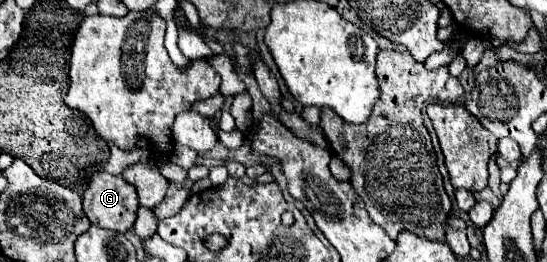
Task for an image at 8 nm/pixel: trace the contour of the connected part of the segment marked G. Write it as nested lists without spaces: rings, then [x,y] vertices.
[[[98,171],[84,191],[84,213],[92,225],[126,233],[132,229],[138,211],[136,189],[122,177]]]

